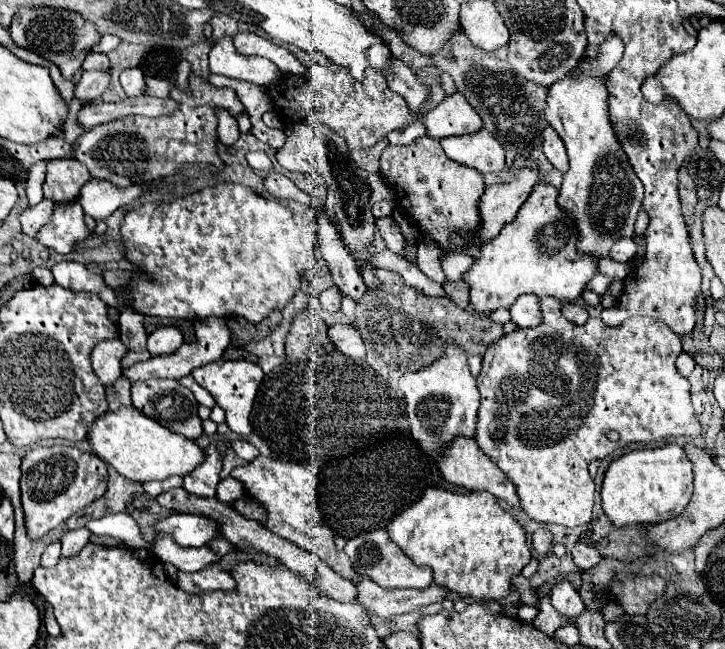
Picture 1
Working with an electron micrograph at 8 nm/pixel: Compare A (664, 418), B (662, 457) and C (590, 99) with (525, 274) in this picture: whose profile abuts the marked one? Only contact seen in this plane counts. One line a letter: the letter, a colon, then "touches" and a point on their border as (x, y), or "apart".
A: touches (552, 297)
B: apart
C: touches (576, 231)

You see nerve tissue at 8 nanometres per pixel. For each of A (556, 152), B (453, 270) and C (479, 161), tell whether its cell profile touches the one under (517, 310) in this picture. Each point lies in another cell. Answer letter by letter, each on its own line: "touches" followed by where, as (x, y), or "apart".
A: apart
B: apart
C: apart

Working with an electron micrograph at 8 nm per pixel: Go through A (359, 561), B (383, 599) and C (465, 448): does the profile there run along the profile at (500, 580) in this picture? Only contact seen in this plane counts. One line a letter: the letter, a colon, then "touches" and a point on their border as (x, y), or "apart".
A: touches (409, 556)
B: touches (441, 586)
C: touches (487, 492)

